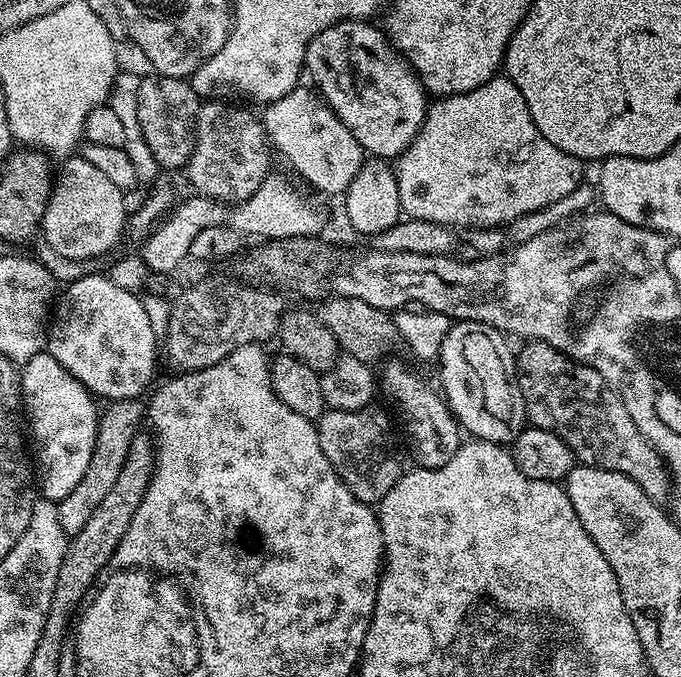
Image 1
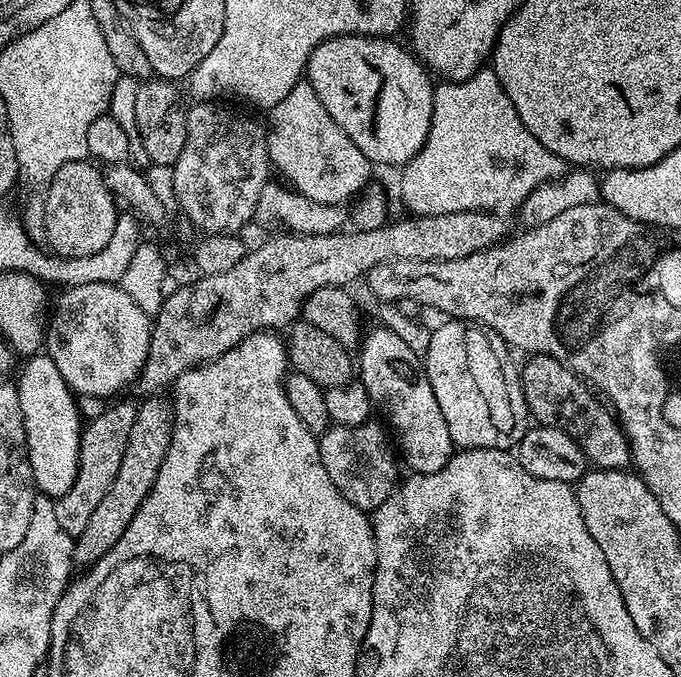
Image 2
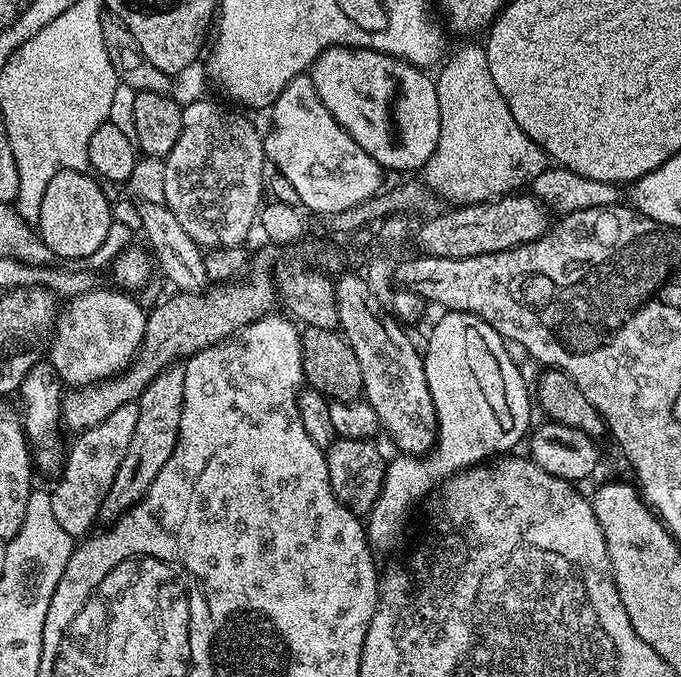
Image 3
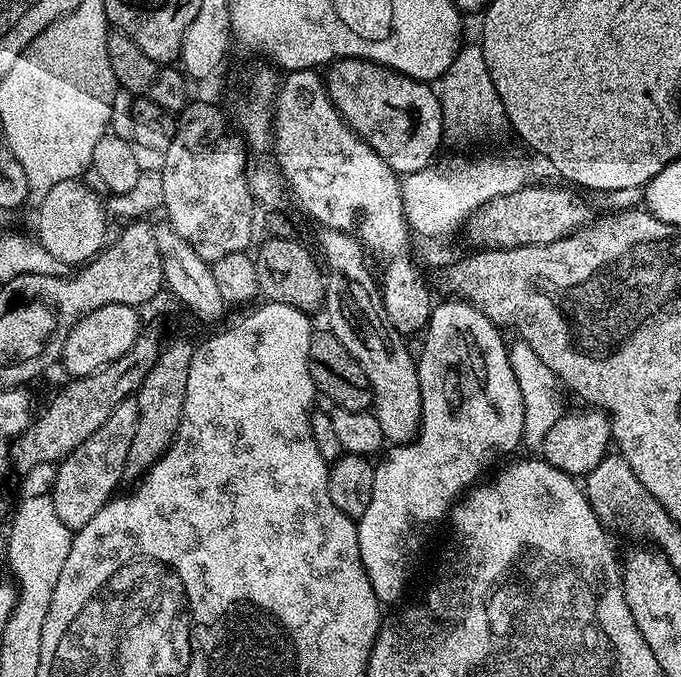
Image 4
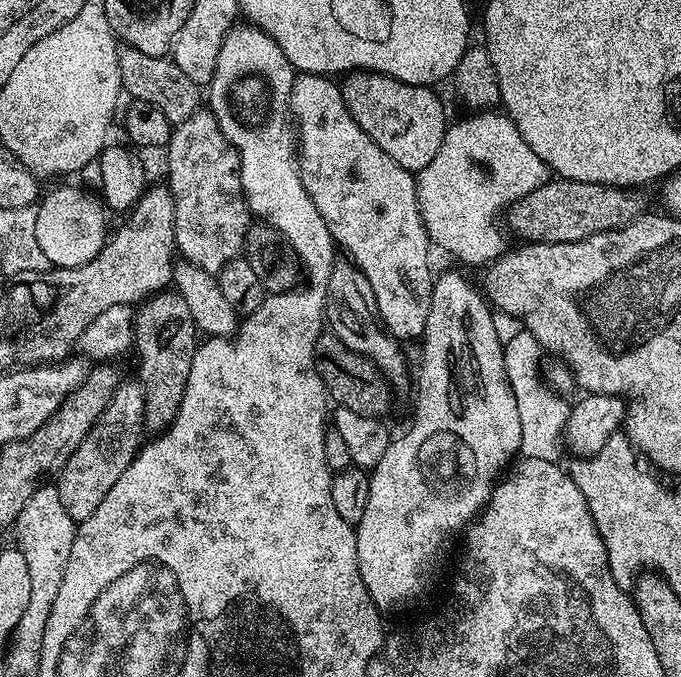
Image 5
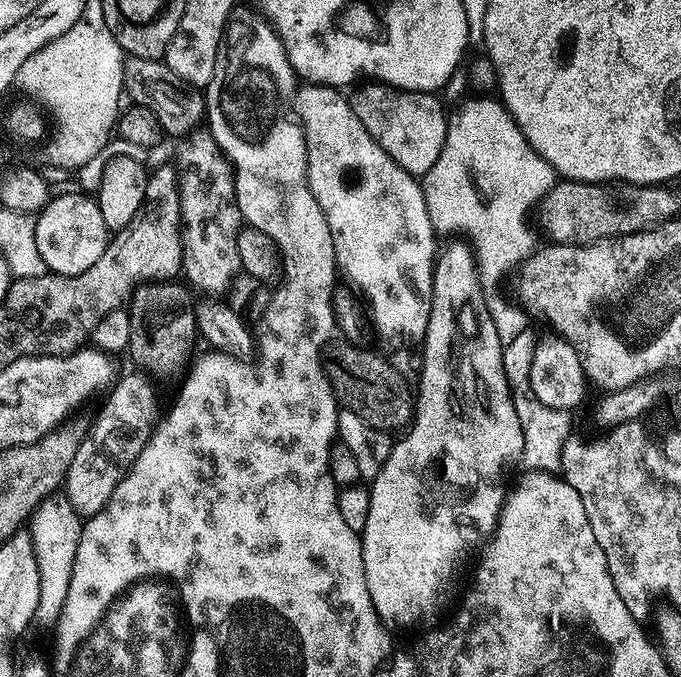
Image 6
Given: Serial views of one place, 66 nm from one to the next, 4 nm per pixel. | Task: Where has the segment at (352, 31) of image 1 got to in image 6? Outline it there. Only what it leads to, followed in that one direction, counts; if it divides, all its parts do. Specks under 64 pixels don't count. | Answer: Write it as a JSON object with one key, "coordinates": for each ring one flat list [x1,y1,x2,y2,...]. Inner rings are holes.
{"coordinates":[[379,82,365,84,368,85,365,88,357,87,355,89,357,92,351,93,350,96,354,114,358,114,358,122,362,122,366,130,370,130,370,138,374,138,374,142,378,142,378,146,382,146,382,150,386,150,386,154,390,154,390,158,394,158,394,162,402,166,402,170,406,170,411,176,423,178,430,170,430,166,438,162,438,154,442,154,442,146,446,142,448,112,440,105,441,97,430,92,407,92]]}

